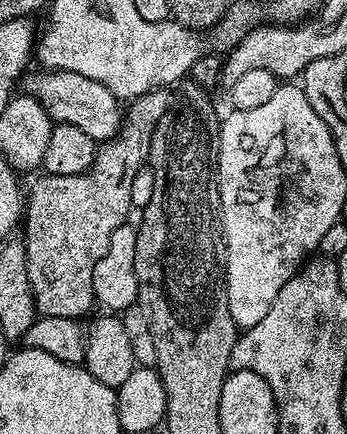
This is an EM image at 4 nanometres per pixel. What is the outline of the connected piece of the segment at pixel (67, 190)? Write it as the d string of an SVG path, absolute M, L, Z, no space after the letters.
M168 89L149 90L143 96L132 99L123 114L121 128L114 138L100 143L97 155L89 170L75 176L55 176L42 173L41 179L33 186L29 194L29 207L23 210L23 230L25 226L25 255L27 256L27 280L31 280L33 302L37 305L38 315L63 316L64 318L84 319L84 314L95 306L93 297L93 277L95 264L103 260L107 244L111 244L111 232L126 225L129 213L134 209L131 204L131 183L135 172L149 161L151 136L155 124L163 120L171 105L171 94Z

